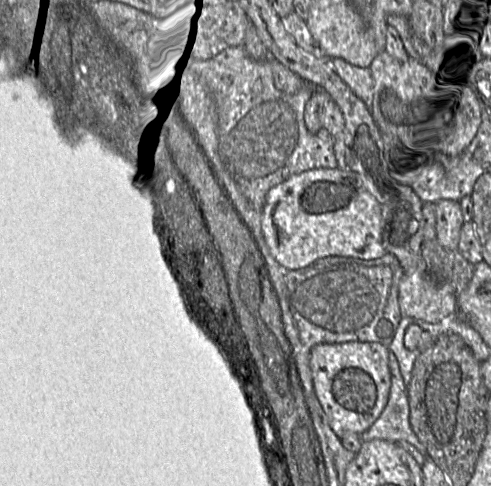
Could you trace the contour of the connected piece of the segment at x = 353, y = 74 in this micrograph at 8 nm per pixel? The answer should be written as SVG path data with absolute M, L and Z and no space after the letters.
M334 58L333 66L339 77L346 83L352 92L361 99L372 111L373 78L370 68L353 66L342 58Z

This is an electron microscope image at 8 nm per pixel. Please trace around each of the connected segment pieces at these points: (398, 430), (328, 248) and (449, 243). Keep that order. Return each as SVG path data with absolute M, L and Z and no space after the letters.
M389 352L389 370L391 387L387 403L378 419L360 435L361 439L362 441L382 439L391 442L405 440L422 455L430 457L410 426L408 388L401 376L397 358L392 352Z
M315 168L292 175L268 192L261 230L265 246L278 263L288 269L300 269L328 256L381 258L387 253L382 241L383 231L391 219L391 198L370 178L339 168Z
M439 200L436 204L436 239L449 250L458 250L464 218L460 202Z

